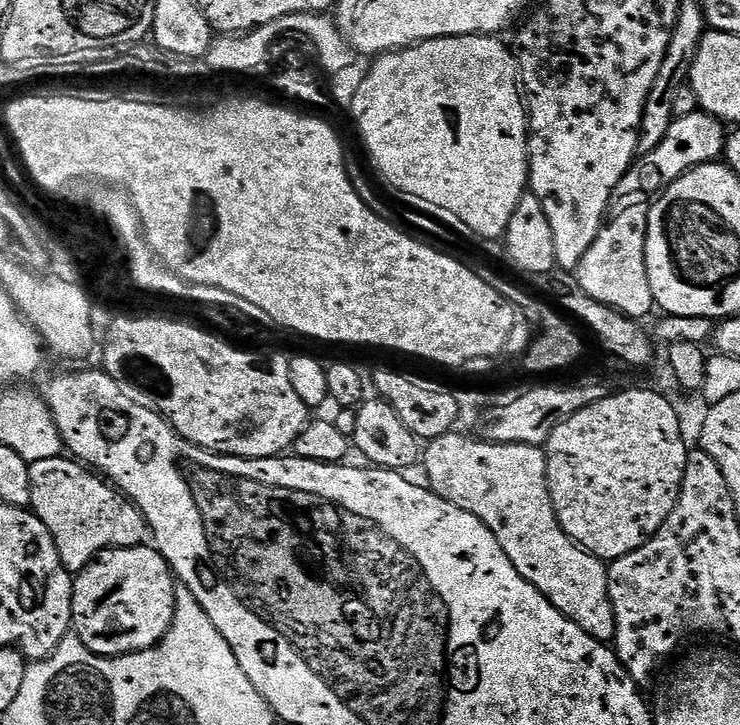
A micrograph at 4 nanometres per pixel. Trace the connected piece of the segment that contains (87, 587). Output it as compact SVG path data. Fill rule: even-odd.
M155 547L108 548L72 581L71 631L99 656L125 656L159 644L176 617L178 581Z

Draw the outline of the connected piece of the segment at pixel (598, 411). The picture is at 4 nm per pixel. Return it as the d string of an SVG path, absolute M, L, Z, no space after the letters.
M644 386L643 388L632 388L629 392L613 391L606 398L602 398L602 402L594 402L590 406L586 406L586 410L578 410L578 414L566 418L562 422L562 426L558 426L558 430L554 430L554 434L550 434L546 445L548 493L552 499L552 505L562 530L574 543L579 544L581 548L592 552L605 562L617 560L634 550L638 550L663 526L670 514L670 510L674 510L674 506L678 502L678 494L680 493L682 478L686 470L686 458L690 449L683 445L682 433L679 430L678 414L674 412L672 400L669 397L666 398L666 395L661 394L659 391L655 396L651 396L651 390L651 387Z

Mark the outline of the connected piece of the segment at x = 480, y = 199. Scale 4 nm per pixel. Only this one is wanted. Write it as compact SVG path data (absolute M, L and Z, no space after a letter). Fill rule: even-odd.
M496 34L483 36L447 36L422 40L409 48L398 48L395 52L383 53L371 61L371 68L366 74L362 88L350 103L352 116L360 127L360 136L372 155L378 171L392 188L397 188L402 195L420 212L441 220L448 228L453 228L460 236L473 236L477 242L500 240L504 231L510 226L510 218L514 218L514 210L518 202L526 194L528 183L528 129L530 121L526 111L526 100L522 95L522 81L518 71L518 60L513 49L500 41Z

